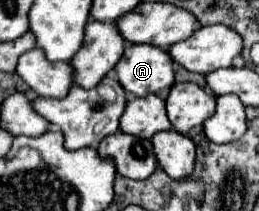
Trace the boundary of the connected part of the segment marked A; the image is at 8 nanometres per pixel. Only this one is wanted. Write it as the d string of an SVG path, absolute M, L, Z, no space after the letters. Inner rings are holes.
M128 44L114 74L132 96L158 94L174 84L170 54L152 44Z

